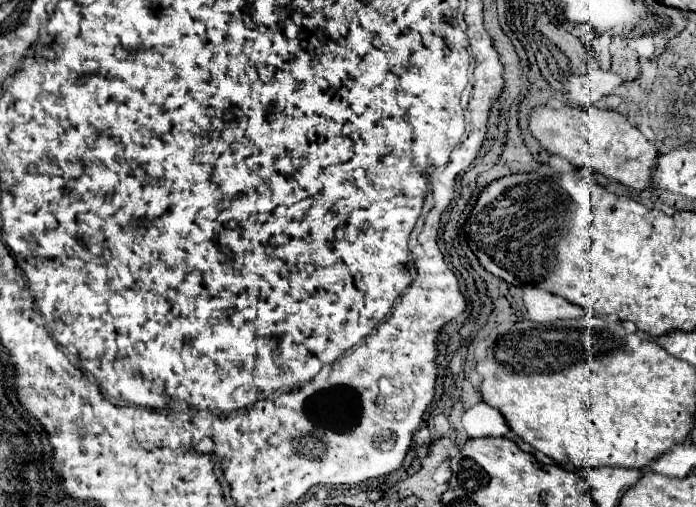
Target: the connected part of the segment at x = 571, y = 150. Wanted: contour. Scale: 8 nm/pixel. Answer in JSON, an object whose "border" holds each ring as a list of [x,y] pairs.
{"border":[[[536,107],[530,115],[530,131],[544,149],[568,159],[576,167],[588,167],[636,191],[656,187],[652,169],[656,169],[658,149],[616,111],[592,107]]]}

